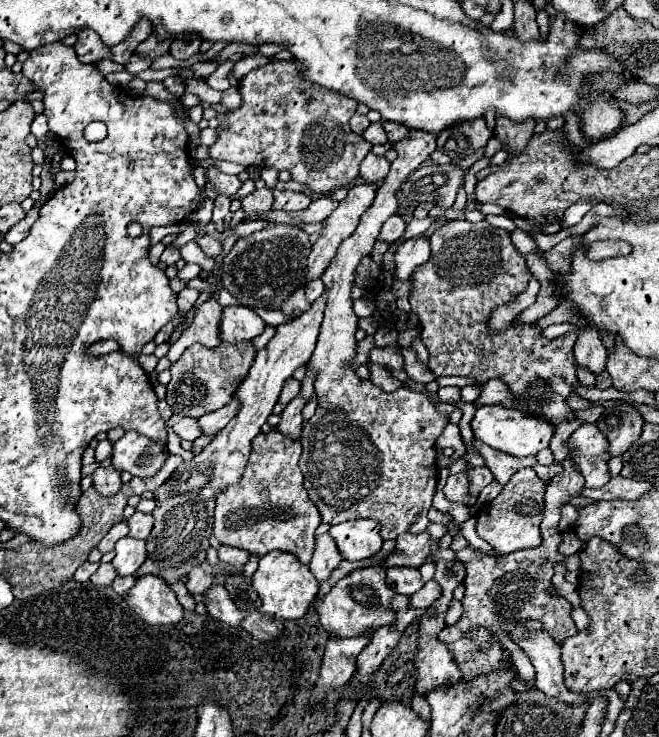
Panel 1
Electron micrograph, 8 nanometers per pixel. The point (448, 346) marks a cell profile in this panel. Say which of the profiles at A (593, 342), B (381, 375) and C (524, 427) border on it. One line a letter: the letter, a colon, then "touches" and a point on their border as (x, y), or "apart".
A: touches (572, 349)
B: apart
C: touches (534, 416)

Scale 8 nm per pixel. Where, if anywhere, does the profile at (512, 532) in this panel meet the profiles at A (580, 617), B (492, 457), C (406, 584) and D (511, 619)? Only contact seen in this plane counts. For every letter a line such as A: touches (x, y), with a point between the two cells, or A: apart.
A: apart
B: touches (515, 473)
C: apart
D: touches (540, 528)

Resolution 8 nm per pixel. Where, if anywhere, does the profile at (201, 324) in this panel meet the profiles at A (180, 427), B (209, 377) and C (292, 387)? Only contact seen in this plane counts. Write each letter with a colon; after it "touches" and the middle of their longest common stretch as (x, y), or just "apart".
A: apart
B: touches (193, 344)
C: apart

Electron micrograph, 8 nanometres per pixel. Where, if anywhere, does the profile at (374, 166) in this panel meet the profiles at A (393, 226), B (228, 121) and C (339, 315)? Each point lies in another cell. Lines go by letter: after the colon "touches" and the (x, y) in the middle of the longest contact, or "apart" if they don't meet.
A: apart
B: touches (362, 162)
C: touches (388, 170)

